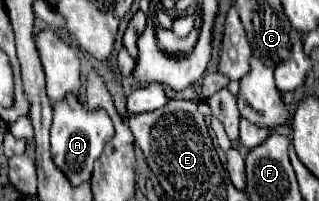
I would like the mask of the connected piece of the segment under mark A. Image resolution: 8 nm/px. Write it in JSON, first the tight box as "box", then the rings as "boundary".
{"box":[53,94,115,184],"boundary":[[[75,94],[53,104],[53,162],[71,180],[71,184],[81,184],[91,178],[93,164],[101,156],[107,140],[115,134],[111,118],[103,110],[89,110]]]}

